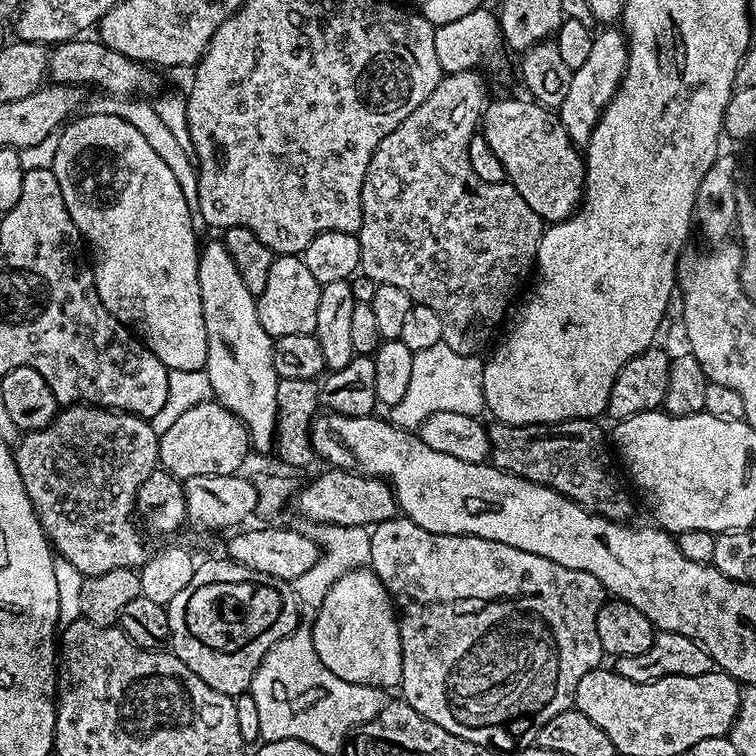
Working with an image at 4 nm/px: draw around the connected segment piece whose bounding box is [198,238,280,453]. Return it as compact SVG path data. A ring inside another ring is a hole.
M223 239L211 240L200 248L198 290L202 294L202 314L206 318L206 371L212 394L216 403L233 412L244 423L249 445L255 451L257 448L260 452L271 453L276 435L280 381L274 370L273 337L262 330L258 322L256 297L242 283L242 274L238 274L238 266L234 266L234 258L230 258L230 250L226 250Z

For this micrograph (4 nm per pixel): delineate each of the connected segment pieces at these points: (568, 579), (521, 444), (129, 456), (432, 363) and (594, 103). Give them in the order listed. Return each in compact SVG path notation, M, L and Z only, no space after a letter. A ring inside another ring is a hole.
M400 514L393 520L375 525L370 533L370 567L382 582L382 586L386 586L389 596L394 598L400 621L402 682L399 691L404 703L414 706L414 710L418 710L422 718L442 726L442 730L458 738L466 738L466 742L486 746L497 753L516 754L522 748L533 747L538 730L542 730L542 726L546 726L546 722L550 722L554 714L573 707L578 682L582 682L582 678L590 670L601 667L604 651L602 642L598 642L598 610L606 599L602 582L598 582L594 574L570 570L570 566L558 566L558 562L550 562L550 558L542 558L538 554L530 554L530 550L518 550L514 546L494 542L490 538L434 534L430 530L422 530L422 526Z
M595 419L567 420L557 424L489 423L491 463L524 480L553 488L602 518L631 521L632 496L628 493L629 485L610 451L609 437L596 424L599 423Z
M83 402L69 404L61 407L42 430L23 433L14 455L22 486L26 486L32 509L59 559L70 562L84 576L106 574L106 570L119 568L139 570L145 564L150 548L144 545L145 533L134 519L134 505L138 486L150 478L160 459L158 434L145 417Z
M441 342L415 353L406 394L390 409L390 419L394 426L416 430L430 414L453 412L479 417L484 411L484 360L479 355L458 354Z
M608 26L600 31L604 32L597 31L592 37L586 63L573 71L570 90L558 109L562 126L566 126L566 134L570 134L572 143L577 146L587 145L594 126L600 121L604 107L614 98L622 82L628 61L628 42L625 33L616 26Z

